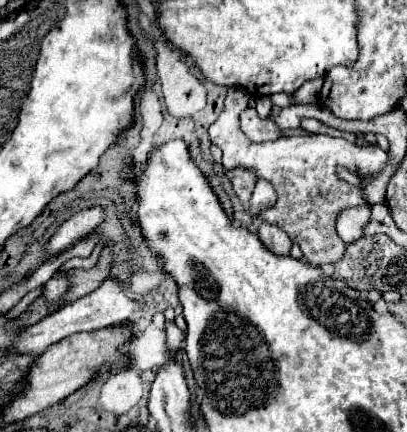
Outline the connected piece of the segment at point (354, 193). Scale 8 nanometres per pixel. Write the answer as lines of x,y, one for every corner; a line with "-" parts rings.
229,87
225,107
217,121
209,127
211,143
215,143
223,151
223,167
235,169
239,165
249,167
257,173
259,179
267,179
277,191
277,203
263,211
259,217
267,223
279,225
291,241
299,243
303,257
319,267
325,263
339,261
339,235
335,229
335,221
339,211
347,207
363,205
361,185
349,185
339,179
335,169
343,165
347,171
357,171
357,177
365,181
369,175
379,173
387,163
387,153
379,145
357,147
347,143
345,139
335,139
327,135
295,135
281,137
277,141
267,143
249,143
249,139
239,129
239,113
247,109
251,95
245,89

